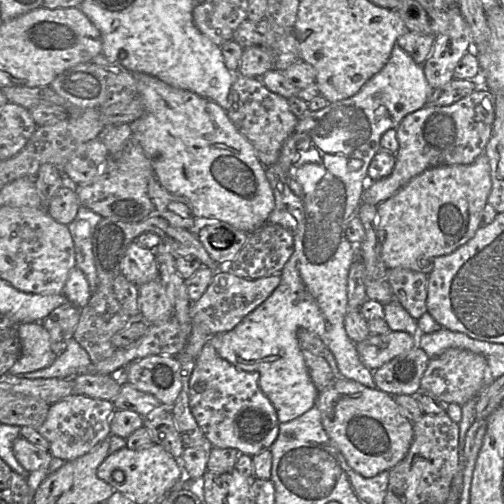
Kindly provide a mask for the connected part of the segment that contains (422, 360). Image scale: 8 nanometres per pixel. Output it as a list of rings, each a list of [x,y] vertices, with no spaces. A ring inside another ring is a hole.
[[[416,345],[372,371],[376,387],[391,396],[416,396],[429,361],[425,351]]]

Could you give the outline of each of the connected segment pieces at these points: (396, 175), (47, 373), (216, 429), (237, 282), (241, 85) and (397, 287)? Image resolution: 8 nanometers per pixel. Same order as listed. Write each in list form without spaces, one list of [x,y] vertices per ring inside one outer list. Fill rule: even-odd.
[[[482,85],[453,104],[425,105],[409,113],[396,128],[398,150],[395,153],[396,161],[392,172],[382,179],[367,183],[362,194],[363,202],[377,206],[427,169],[445,165],[471,164],[484,153],[491,136],[494,118],[494,96]]]
[[[73,337],[69,340],[65,350],[57,355],[54,362],[41,370],[17,374],[20,378],[74,378],[79,373],[92,370],[92,363],[88,353]]]
[[[210,341],[195,360],[189,382],[191,412],[211,446],[233,448],[251,457],[270,450],[280,422],[270,400],[259,387],[259,373],[237,369],[221,358]]]
[[[217,272],[202,297],[190,308],[192,323],[205,325],[211,335],[232,330],[245,316],[273,293],[280,283],[280,274],[259,279],[247,279],[230,272]]]
[[[235,73],[230,88],[226,113],[237,130],[254,147],[260,162],[267,168],[274,165],[284,142],[294,133],[298,122],[288,106],[288,100],[270,91],[259,78],[250,78]]]
[[[387,269],[386,280],[395,299],[416,320],[427,312],[428,275],[410,269]]]

